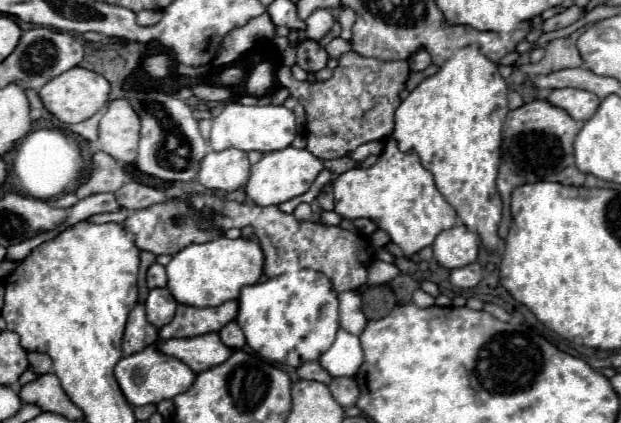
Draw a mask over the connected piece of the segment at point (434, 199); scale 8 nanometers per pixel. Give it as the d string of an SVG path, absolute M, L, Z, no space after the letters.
M392 138L386 142L384 152L374 166L352 168L340 174L332 186L336 214L348 220L374 220L376 226L386 230L390 234L390 240L404 250L406 258L430 246L440 232L456 226L456 210L434 186L432 174L420 164L414 152L400 152Z

